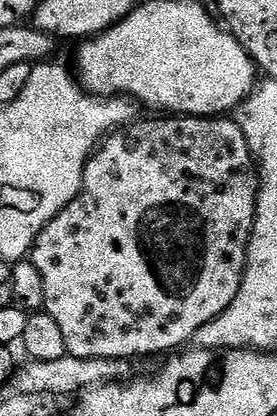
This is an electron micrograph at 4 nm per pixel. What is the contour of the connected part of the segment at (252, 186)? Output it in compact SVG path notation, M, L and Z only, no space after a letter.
M170 115L168 118L157 119L161 120L138 119L112 133L100 145L99 151L85 168L79 194L38 234L37 241L33 243L31 259L39 274L43 274L43 286L47 289L44 311L55 318L55 323L63 329L69 355L75 358L136 361L137 356L157 356L160 352L176 353L184 349L192 341L193 335L207 326L207 322L219 318L219 314L223 314L227 306L235 302L241 289L249 239L255 226L257 195L261 189L259 168L252 150L249 149L247 138L233 118Z

